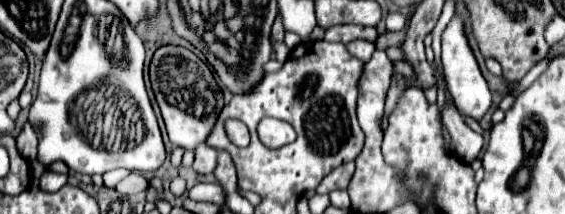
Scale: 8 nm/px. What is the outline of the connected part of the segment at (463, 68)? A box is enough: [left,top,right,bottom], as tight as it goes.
[441,16,491,120]

